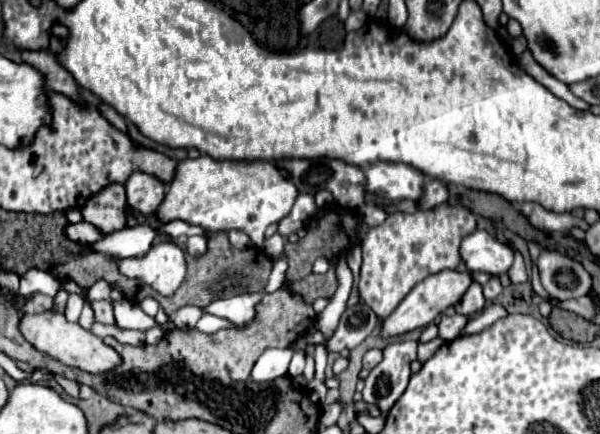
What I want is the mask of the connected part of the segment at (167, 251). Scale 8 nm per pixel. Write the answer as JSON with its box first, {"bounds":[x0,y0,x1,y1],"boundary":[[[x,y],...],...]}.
{"bounds":[118,242,186,296],"boundary":[[[172,242],[152,246],[144,258],[118,258],[118,264],[122,274],[148,284],[162,296],[172,296],[186,274],[184,252]]]}

